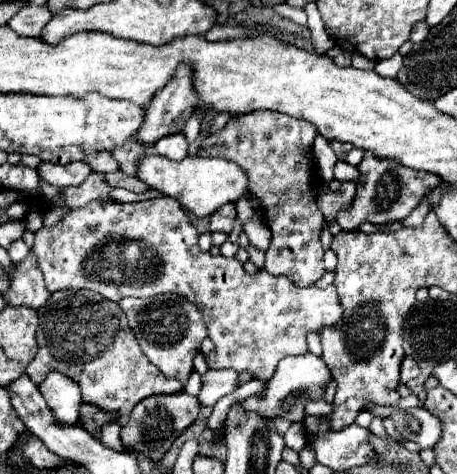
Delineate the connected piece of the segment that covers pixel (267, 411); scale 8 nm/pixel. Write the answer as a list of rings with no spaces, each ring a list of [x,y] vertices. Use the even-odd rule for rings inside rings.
[[[312,353],[284,357],[278,363],[278,369],[276,369],[274,377],[268,381],[266,395],[264,397],[248,397],[244,401],[244,409],[252,411],[252,413],[258,413],[258,415],[262,415],[266,419],[284,417],[288,421],[302,421],[304,419],[304,405],[306,405],[306,401],[322,399],[324,387],[326,387],[326,383],[330,379],[332,377],[330,377],[330,369],[326,367],[326,363],[320,357],[312,355]]]

